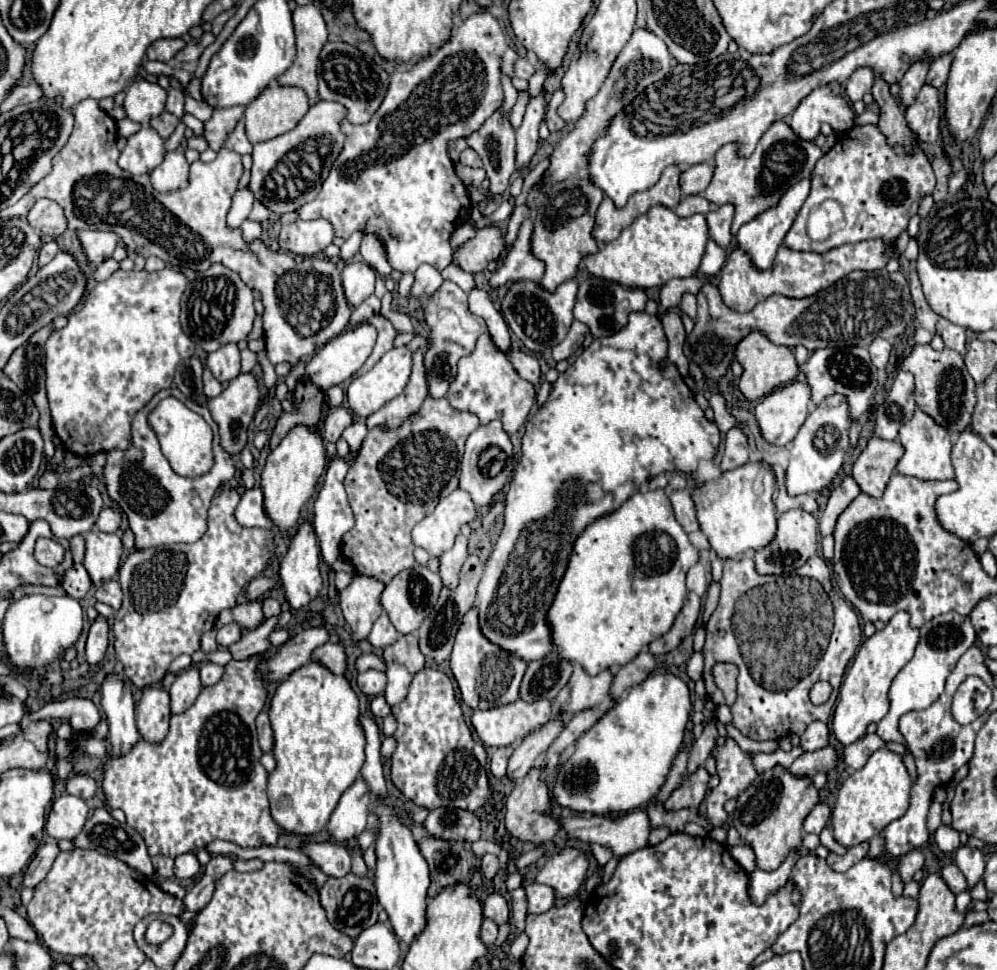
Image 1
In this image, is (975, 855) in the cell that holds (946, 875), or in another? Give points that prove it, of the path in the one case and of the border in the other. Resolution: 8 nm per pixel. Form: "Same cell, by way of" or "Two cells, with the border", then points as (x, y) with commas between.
Two cells, with the border (952, 860), (957, 864), (957, 867), (959, 867), (961, 873), (963, 873), (963, 875), (965, 876), (965, 879), (967, 880), (968, 890)

